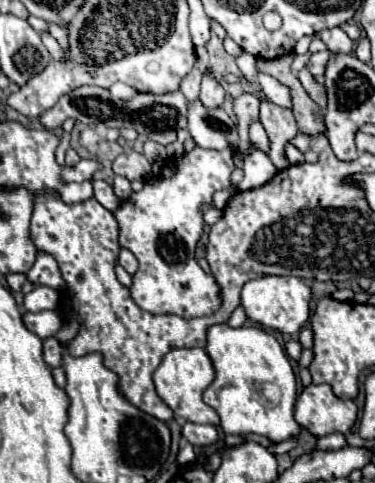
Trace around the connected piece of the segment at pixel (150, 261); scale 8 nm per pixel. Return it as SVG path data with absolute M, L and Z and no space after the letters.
M200 149L186 153L182 159L174 163L176 175L170 179L152 179L146 181L144 189L138 193L132 193L116 211L114 217L120 227L120 247L130 249L140 267L132 277L132 299L134 303L148 311L148 313L176 313L184 317L198 317L198 315L210 315L214 309L218 309L218 285L212 275L206 275L200 265L194 259L196 243L202 235L204 229L204 211L212 205L212 193L230 189L230 175L234 171L234 161L232 161L232 151L210 151L210 149Z

